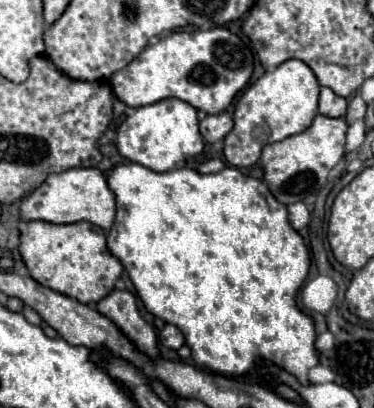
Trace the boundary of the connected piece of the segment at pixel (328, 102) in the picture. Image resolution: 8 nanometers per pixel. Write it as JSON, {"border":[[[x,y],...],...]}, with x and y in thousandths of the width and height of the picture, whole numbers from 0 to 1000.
{"border":[[[861,213],[856,223],[856,282],[872,282],[872,287],[925,287],[925,262],[930,262],[930,248],[909,233],[898,233],[888,218],[877,213]]]}

